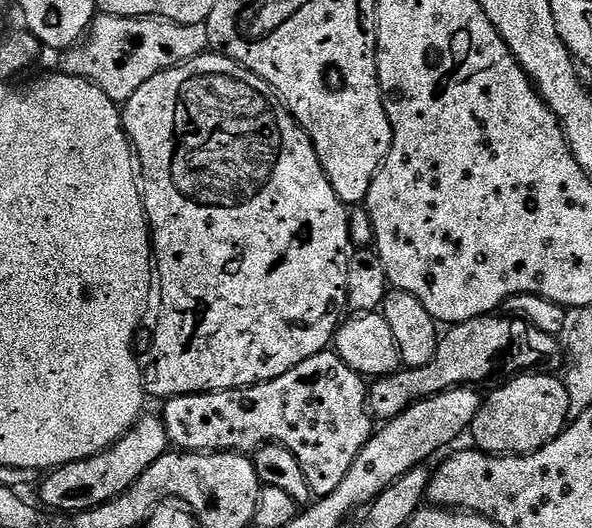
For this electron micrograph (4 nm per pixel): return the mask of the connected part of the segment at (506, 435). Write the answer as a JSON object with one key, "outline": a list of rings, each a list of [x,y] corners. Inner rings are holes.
{"outline":[[[517,376],[482,399],[481,408],[473,419],[471,437],[480,451],[489,452],[492,456],[526,456],[528,452],[547,446],[547,442],[555,439],[570,420],[569,395],[564,379],[557,377],[556,380],[553,376]]]}

